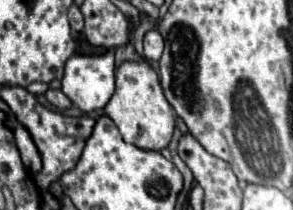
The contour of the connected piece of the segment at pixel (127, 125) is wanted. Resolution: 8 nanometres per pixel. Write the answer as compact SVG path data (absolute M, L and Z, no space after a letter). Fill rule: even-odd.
M124 62L116 70L116 92L106 104L104 112L118 126L122 138L142 150L164 150L174 132L174 110L166 102L158 74L150 68L148 62Z

